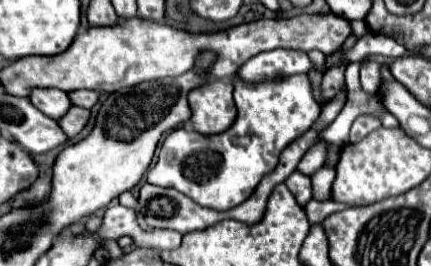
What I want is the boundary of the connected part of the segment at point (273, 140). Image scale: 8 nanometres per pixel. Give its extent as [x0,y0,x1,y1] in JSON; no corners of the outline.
[147,75,321,211]

